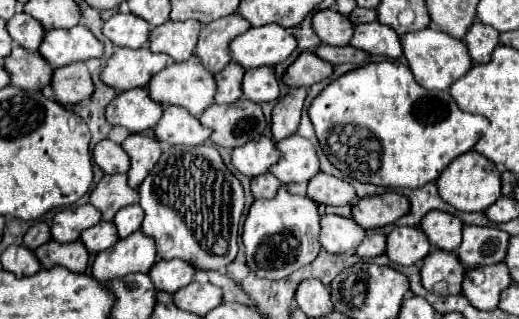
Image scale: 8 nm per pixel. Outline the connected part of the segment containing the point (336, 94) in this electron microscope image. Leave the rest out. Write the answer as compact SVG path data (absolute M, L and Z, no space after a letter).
M398 60L370 62L332 80L312 100L308 116L314 124L316 138L334 168L358 182L386 188L420 188L434 182L456 156L474 148L482 134L482 126L488 122L484 116L462 112L448 90L428 92L418 86L410 68Z

